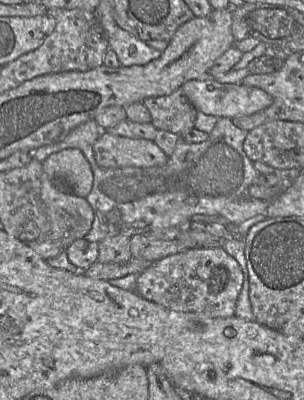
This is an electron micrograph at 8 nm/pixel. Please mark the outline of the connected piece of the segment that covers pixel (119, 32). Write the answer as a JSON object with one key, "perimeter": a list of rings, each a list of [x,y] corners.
{"perimeter":[[[105,21],[108,28],[107,39],[122,67],[146,65],[159,58],[167,48],[167,41],[141,41],[120,28],[116,21]]]}

